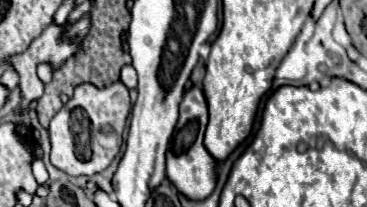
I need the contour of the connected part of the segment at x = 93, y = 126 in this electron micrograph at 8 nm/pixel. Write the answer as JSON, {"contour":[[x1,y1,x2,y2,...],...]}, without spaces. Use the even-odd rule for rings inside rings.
{"contour":[[122,81,102,89,92,83,82,83,50,121,50,163,68,175,94,175,104,171,122,147,122,133,130,111,132,103]]}

